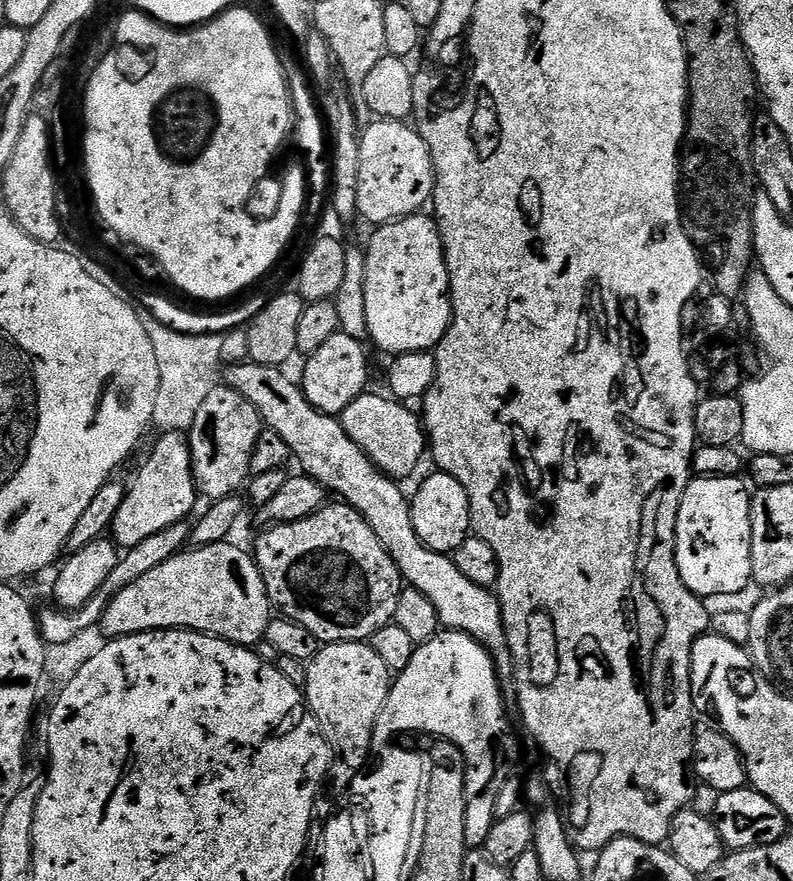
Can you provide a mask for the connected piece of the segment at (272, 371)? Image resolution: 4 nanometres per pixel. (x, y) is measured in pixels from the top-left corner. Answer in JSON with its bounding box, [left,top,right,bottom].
[222,362,516,705]

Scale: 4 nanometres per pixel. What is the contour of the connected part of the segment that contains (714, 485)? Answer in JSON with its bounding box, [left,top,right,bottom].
[676,476,753,596]

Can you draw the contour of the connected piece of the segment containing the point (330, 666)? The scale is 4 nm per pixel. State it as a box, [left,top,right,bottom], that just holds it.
[302,640,393,797]

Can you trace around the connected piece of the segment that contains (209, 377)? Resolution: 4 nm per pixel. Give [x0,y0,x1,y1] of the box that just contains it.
[135,305,222,432]

